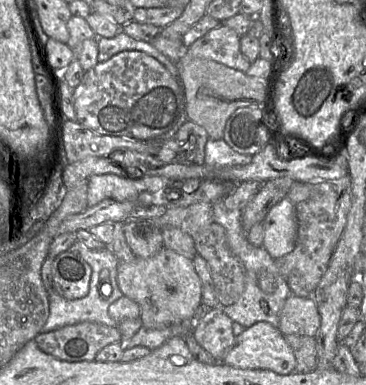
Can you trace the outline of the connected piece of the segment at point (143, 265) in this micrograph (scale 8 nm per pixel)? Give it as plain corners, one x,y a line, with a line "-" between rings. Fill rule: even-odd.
162,248
149,258
118,262
117,283
123,294
140,307
142,327
158,329
193,321
201,311
201,281
192,259

